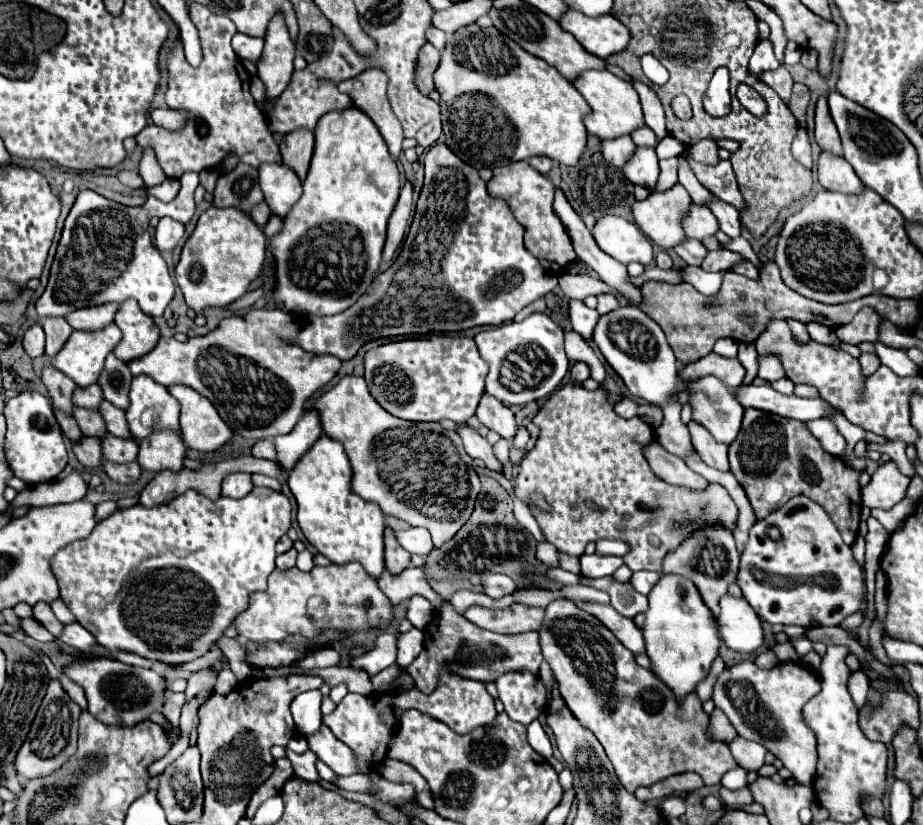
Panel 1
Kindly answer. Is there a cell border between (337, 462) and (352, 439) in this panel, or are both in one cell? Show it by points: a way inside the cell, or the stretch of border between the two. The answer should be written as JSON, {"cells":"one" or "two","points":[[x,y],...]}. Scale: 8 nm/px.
{"cells":"two","points":[[324,434],[343,444],[351,466],[351,487],[353,491],[363,499],[379,505],[381,511],[386,516]]}

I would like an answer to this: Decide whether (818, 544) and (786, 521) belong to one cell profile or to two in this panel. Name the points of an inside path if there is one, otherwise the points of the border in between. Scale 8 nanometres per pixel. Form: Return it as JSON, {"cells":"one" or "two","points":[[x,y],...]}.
{"cells":"one","points":[[816,525]]}

